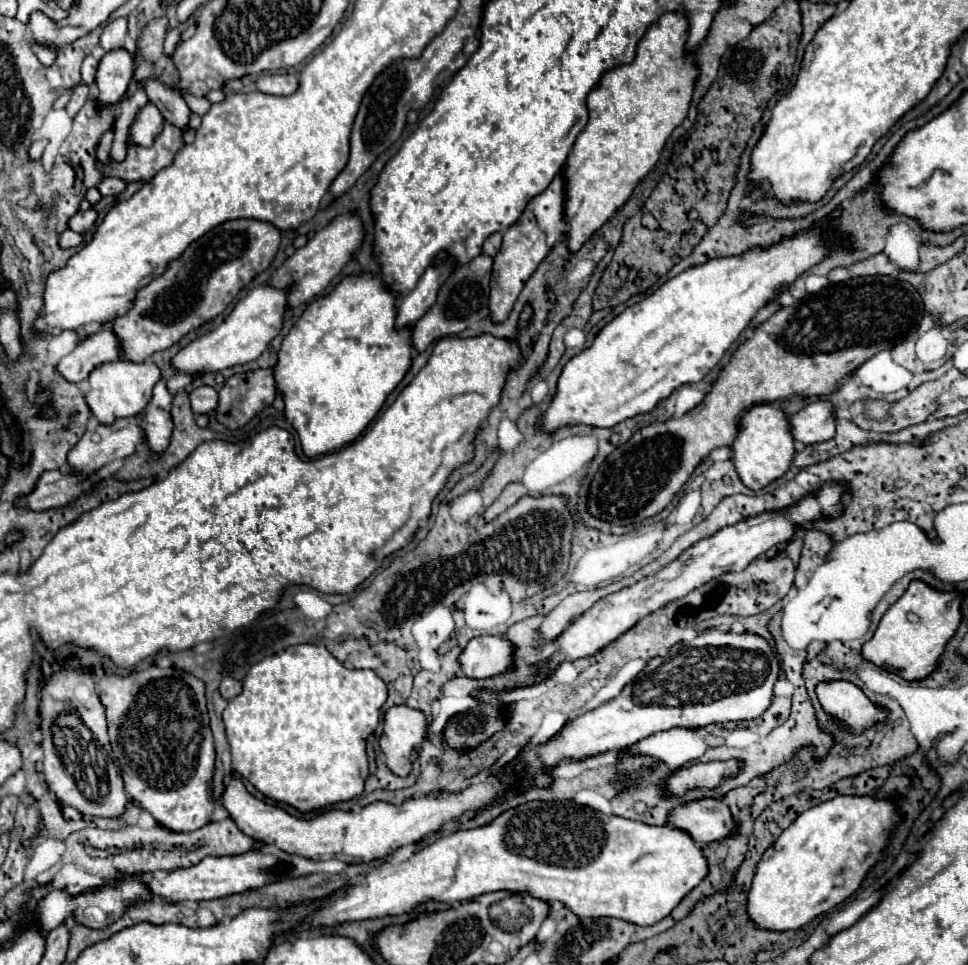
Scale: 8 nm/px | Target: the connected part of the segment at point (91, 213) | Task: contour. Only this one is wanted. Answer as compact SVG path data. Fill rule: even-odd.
M89 209L89 211L79 211L77 215L73 215L73 219L69 219L69 229L73 229L75 233L85 233L87 229L91 229L97 221L97 211Z

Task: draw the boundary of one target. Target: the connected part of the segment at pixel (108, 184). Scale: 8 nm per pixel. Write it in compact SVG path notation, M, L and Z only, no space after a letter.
M105 177L101 181L101 185L99 185L99 193L103 197L107 197L107 195L119 195L119 193L125 191L125 187L127 187L127 181L123 181L119 177Z

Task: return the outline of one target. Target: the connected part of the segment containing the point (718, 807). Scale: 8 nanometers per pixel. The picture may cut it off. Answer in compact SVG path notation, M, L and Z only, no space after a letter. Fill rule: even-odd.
M697 799L683 803L669 813L669 825L685 831L697 843L713 843L733 833L729 807L719 799Z

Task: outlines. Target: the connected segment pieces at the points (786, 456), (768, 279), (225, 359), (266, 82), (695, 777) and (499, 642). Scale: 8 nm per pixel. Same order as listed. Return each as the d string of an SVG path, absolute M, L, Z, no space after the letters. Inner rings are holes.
M761 403L749 409L749 413L745 415L745 419L741 419L741 427L739 427L739 435L733 441L731 449L733 449L733 461L737 467L737 473L741 477L741 481L757 491L767 487L771 481L783 477L791 463L793 457L797 453L795 449L795 439L793 439L793 425L789 421L789 417L785 415L783 409L779 409L775 403Z
M835 209L827 219L769 247L751 247L735 257L717 257L689 267L653 295L627 307L599 331L589 349L563 367L557 393L541 419L543 427L547 431L575 423L613 427L623 419L651 411L679 385L701 381L757 311L771 303L783 287L793 285L835 247L853 251L851 235L833 233L829 227L839 217L841 209Z
M257 285L243 297L231 315L211 333L191 341L185 349L181 349L173 357L173 365L179 373L209 373L209 371L221 371L225 367L243 365L249 361L255 361L271 343L273 337L279 335L285 313L289 311L289 291L287 289L275 289L273 285Z
M287 73L263 75L257 81L257 89L261 93L269 93L269 95L291 95L297 91L297 87L299 87L299 79L295 75L287 75Z
M731 759L729 763L699 763L687 769L681 769L679 773L675 773L667 787L673 795L681 795L687 789L695 789L695 787L705 787L705 789L713 789L717 787L723 779L737 775L737 767L739 763L735 759Z
M473 637L459 657L471 679L489 679L515 669L515 645L505 637Z

